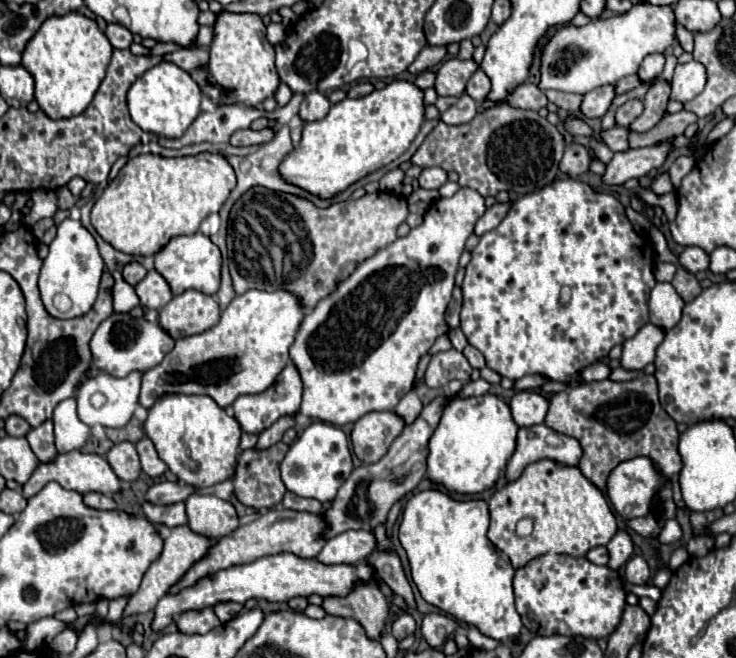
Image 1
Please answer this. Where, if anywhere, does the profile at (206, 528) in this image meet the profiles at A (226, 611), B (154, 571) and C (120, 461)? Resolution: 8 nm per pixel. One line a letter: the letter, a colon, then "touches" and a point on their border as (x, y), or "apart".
A: apart
B: touches (200, 533)
C: apart

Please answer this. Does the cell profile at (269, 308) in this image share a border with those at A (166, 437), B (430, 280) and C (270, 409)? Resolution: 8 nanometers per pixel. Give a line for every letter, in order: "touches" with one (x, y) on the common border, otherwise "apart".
A: touches (189, 394)
B: touches (295, 336)
C: touches (264, 389)

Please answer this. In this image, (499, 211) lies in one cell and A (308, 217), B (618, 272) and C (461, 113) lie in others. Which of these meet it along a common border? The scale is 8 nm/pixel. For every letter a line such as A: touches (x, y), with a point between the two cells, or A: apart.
A: apart
B: touches (500, 221)
C: apart

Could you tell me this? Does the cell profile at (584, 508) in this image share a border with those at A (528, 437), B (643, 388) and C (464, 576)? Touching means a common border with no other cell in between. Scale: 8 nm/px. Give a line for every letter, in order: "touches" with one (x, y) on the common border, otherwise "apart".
A: touches (538, 461)
B: touches (589, 480)
C: touches (491, 541)

